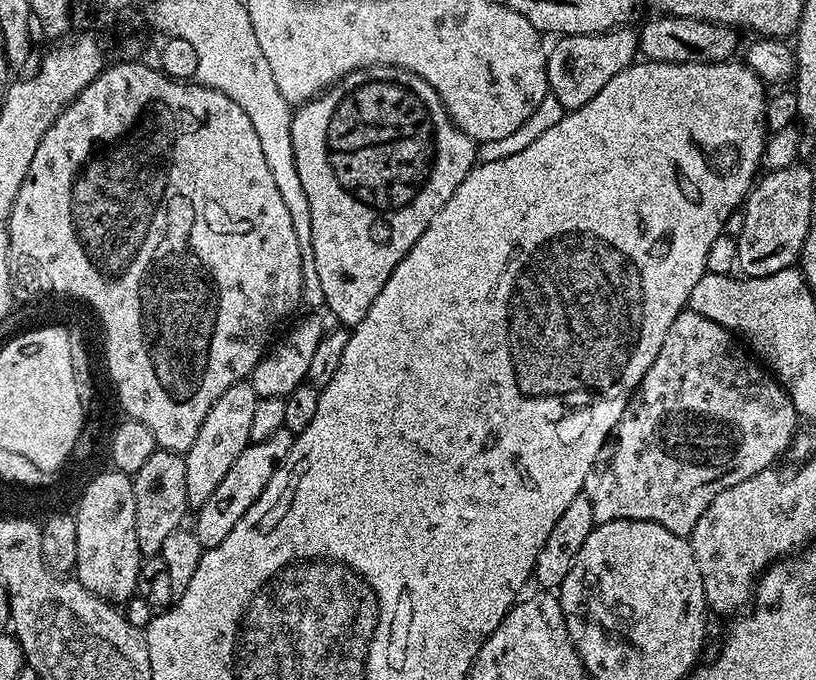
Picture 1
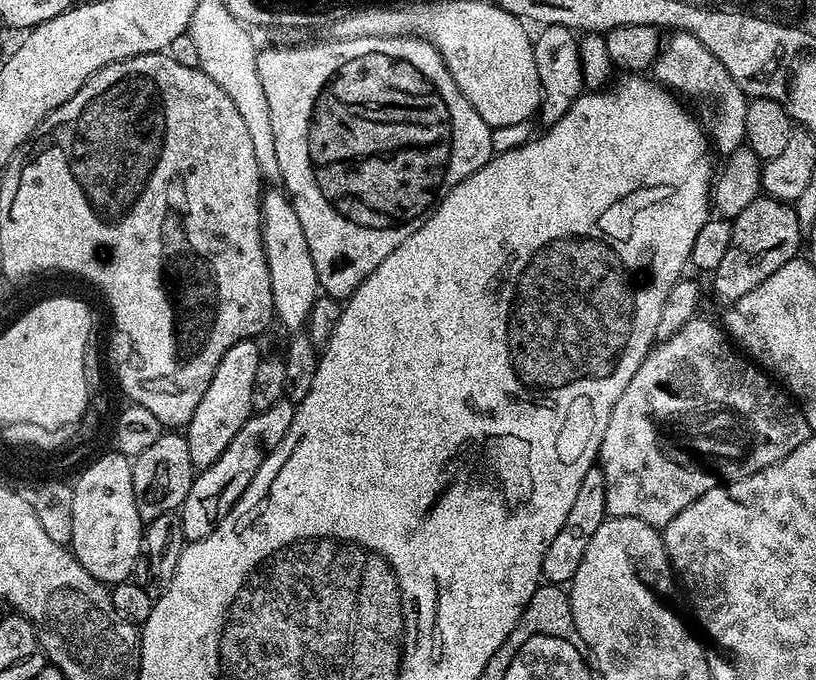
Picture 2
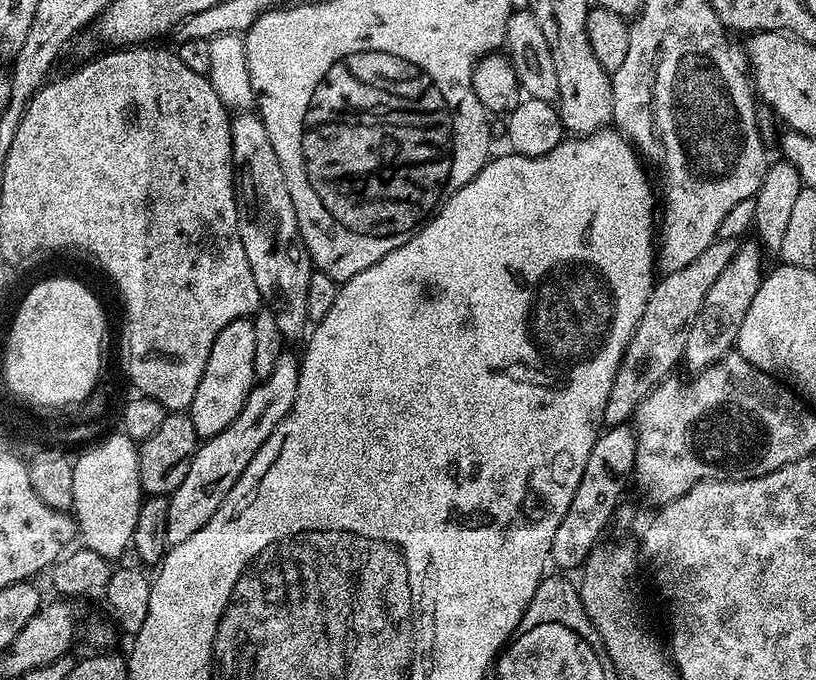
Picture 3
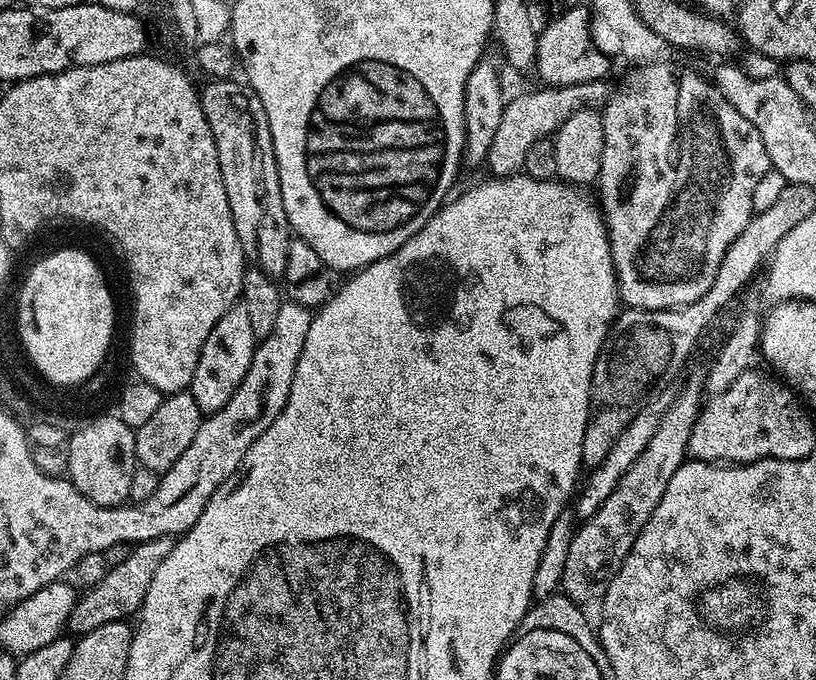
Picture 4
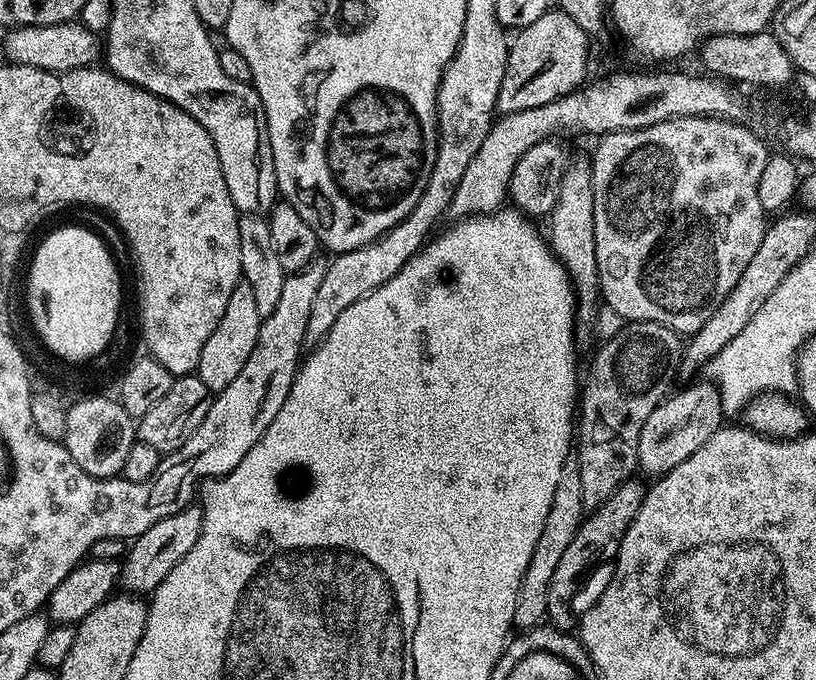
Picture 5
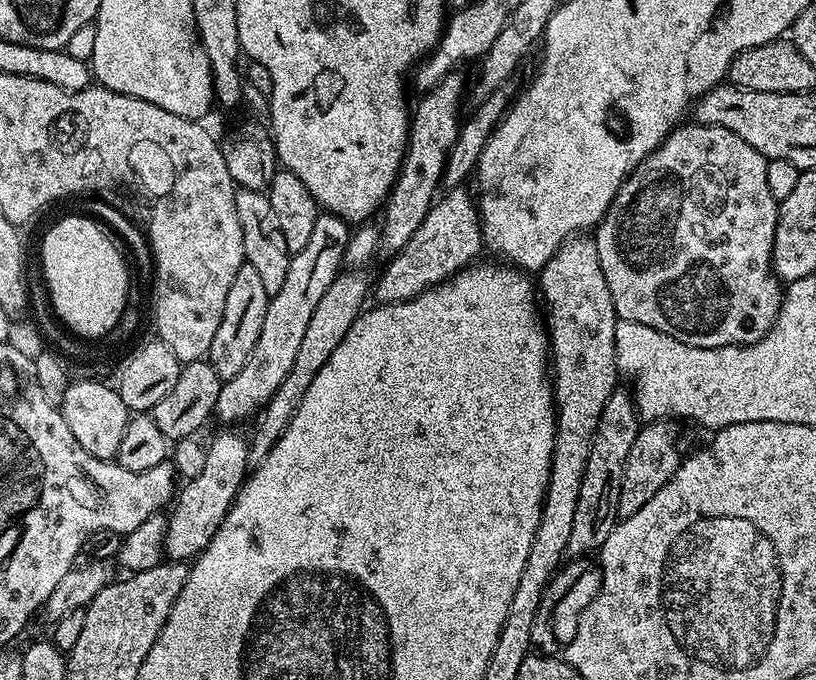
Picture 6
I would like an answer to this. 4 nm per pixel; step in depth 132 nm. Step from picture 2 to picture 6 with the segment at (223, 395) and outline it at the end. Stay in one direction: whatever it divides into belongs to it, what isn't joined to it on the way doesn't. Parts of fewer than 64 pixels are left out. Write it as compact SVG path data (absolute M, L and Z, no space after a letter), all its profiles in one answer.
M247 262L234 274L234 282L230 285L230 294L226 294L226 310L222 310L222 322L218 322L218 330L214 334L214 342L210 342L207 361L214 366L221 381L234 378L242 366L246 366L246 358L250 358L250 350L254 350L254 342L258 342L258 334L262 334L262 322L266 322L269 296L262 286L262 281L254 266Z

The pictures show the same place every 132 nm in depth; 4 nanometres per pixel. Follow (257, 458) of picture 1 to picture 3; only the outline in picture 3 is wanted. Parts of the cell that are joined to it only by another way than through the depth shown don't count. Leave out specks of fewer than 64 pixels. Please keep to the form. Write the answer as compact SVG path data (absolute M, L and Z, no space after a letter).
M285 350L278 362L274 362L274 370L266 379L253 384L246 398L246 406L242 406L238 418L234 418L234 422L230 422L230 426L222 430L222 434L214 434L197 447L190 462L190 471L186 478L182 478L182 486L178 486L178 490L174 490L168 497L170 514L166 518L166 534L169 545L186 542L186 538L190 538L194 530L202 530L202 526L210 522L218 506L222 506L226 494L230 494L234 482L242 478L242 470L250 466L250 458L258 454L262 442L266 442L266 438L274 434L282 418L286 418L290 406L294 406L294 394L298 394L299 373L300 361L297 353Z

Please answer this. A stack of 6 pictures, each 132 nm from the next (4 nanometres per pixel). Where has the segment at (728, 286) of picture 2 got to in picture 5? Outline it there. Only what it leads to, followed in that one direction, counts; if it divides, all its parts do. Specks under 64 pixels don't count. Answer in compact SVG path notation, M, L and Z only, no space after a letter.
M633 478L618 486L614 494L602 504L585 515L578 534L574 534L574 542L563 552L558 561L558 570L554 570L554 579L550 582L550 602L548 603L547 623L560 632L572 632L577 627L577 613L572 613L572 599L580 588L580 579L591 570L595 564L615 561L622 538L626 530L630 530L630 522L638 514L644 501L645 485L639 484L639 479Z

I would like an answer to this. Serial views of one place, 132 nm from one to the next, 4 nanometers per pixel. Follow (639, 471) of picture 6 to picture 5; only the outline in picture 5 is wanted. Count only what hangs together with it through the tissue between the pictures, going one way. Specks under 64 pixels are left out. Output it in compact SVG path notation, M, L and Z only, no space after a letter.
M711 382L692 384L681 392L673 391L646 418L642 434L638 434L638 468L641 473L659 478L666 475L678 462L686 462L710 434L714 434L725 423L726 413L722 406L720 391Z

